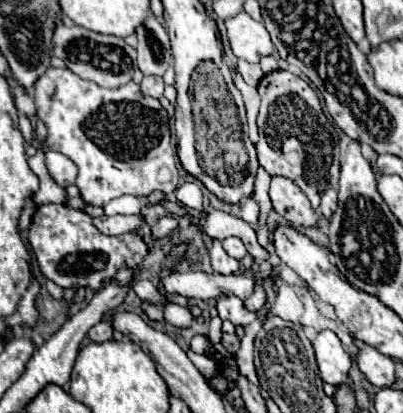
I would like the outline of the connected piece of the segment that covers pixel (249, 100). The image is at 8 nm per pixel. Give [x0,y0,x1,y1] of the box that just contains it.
[232,69,260,144]

